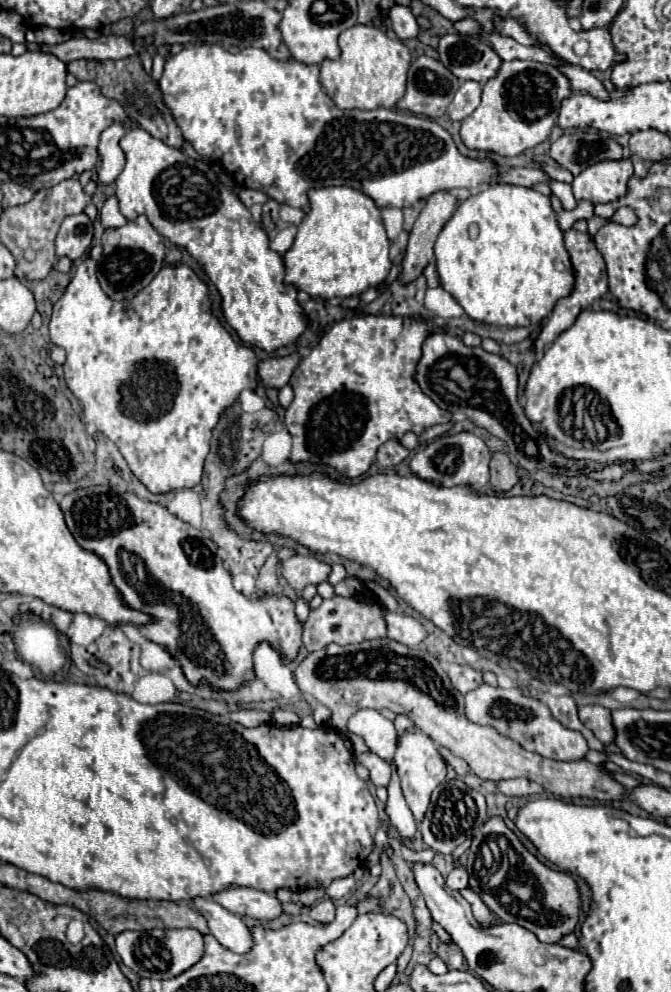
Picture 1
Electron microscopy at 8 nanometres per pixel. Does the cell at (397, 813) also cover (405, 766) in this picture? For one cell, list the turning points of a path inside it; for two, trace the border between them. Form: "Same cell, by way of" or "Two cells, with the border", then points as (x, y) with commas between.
Two cells, with the border (394, 769), (400, 778), (404, 799), (407, 801), (408, 807), (412, 810), (412, 815), (414, 815), (418, 823)

